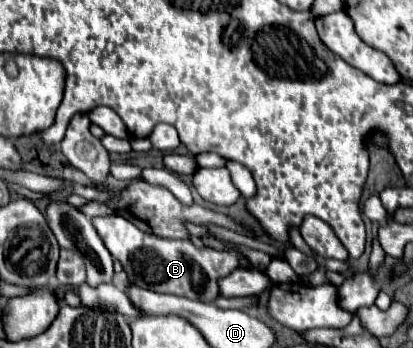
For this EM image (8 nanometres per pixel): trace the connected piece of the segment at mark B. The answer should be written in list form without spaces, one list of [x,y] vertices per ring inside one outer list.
[[[123,215],[93,217],[91,221],[111,255],[121,261],[123,269],[129,275],[129,281],[157,293],[171,293],[211,303],[219,297],[219,279],[235,271],[239,267],[239,261],[245,259],[245,255],[235,247],[229,247],[227,251],[217,251],[211,247],[195,247],[189,239],[163,239],[143,233]]]

